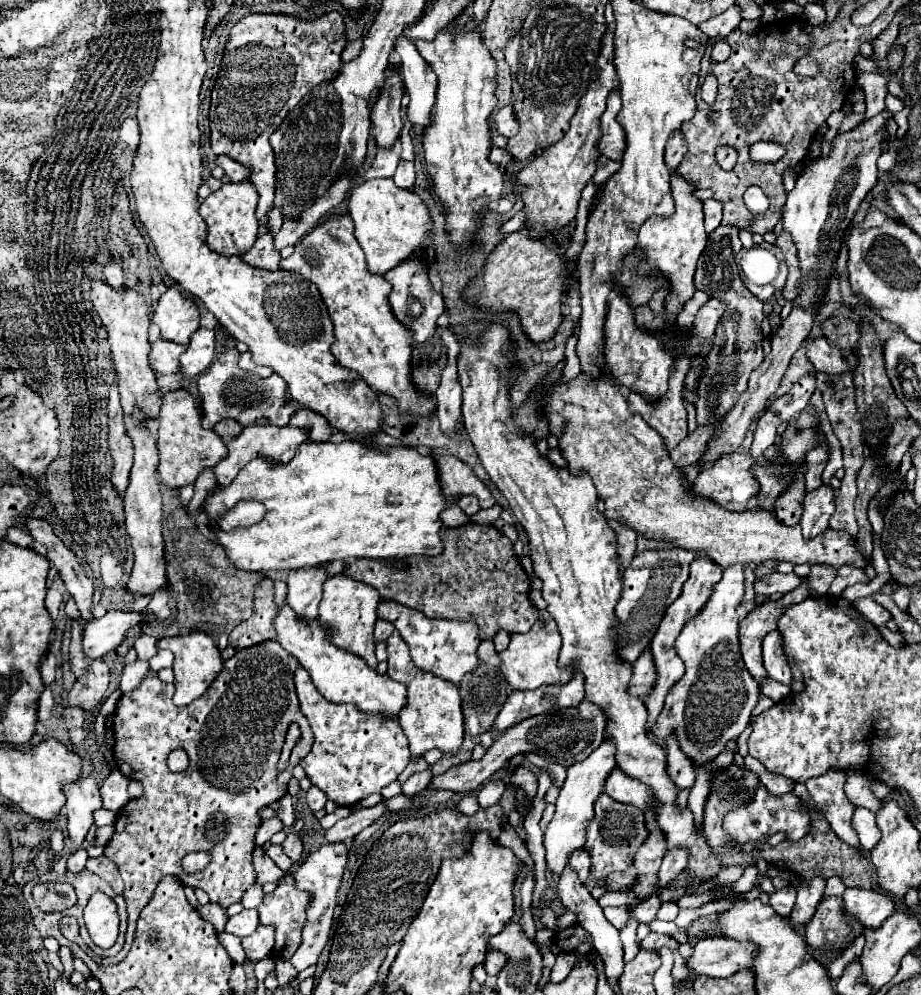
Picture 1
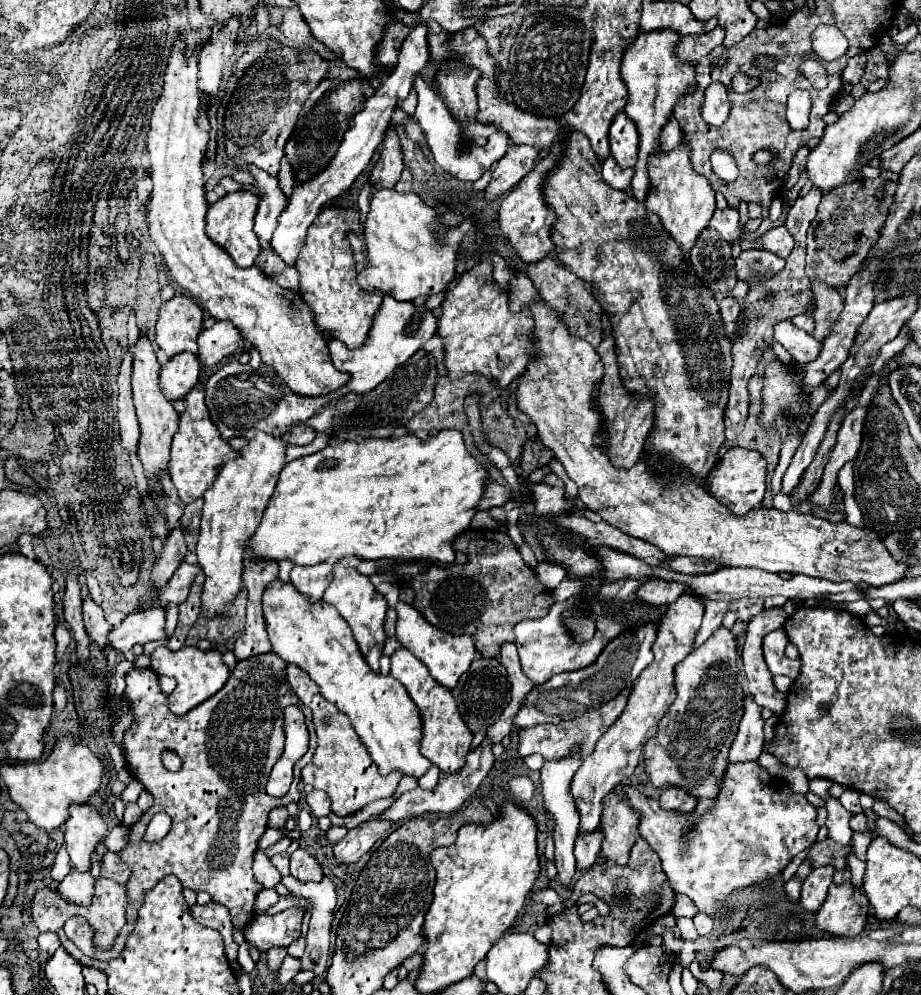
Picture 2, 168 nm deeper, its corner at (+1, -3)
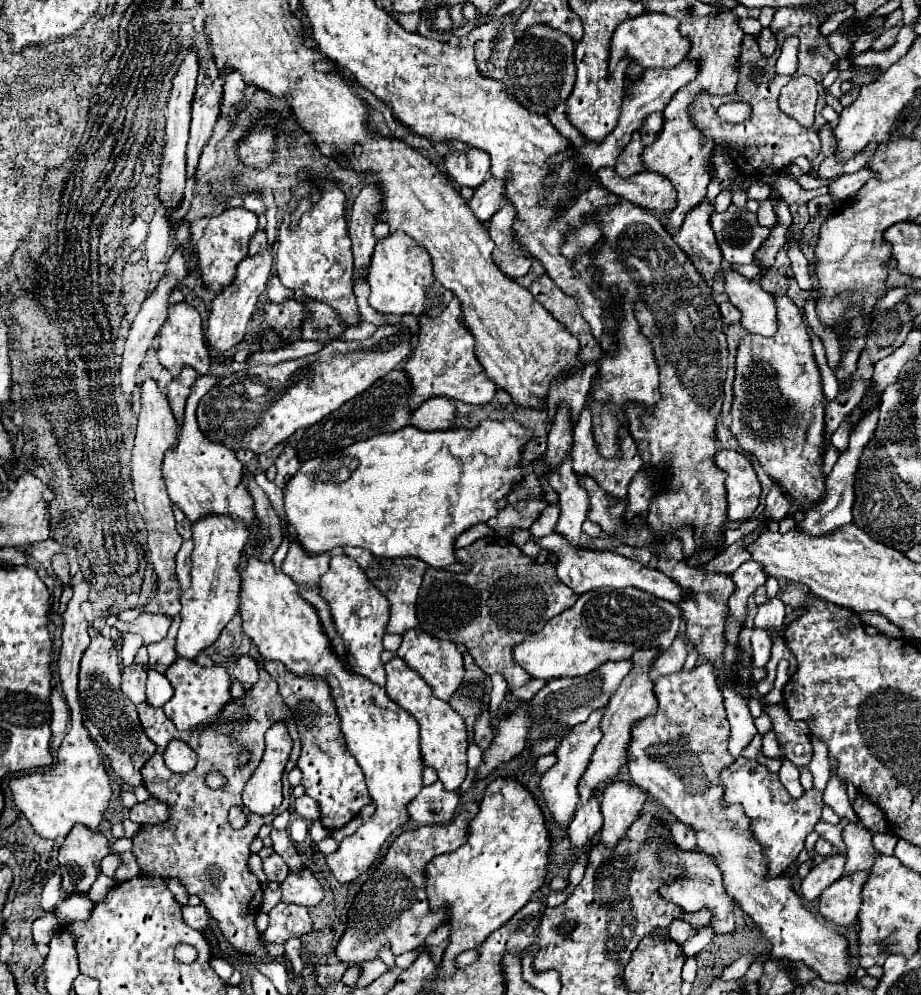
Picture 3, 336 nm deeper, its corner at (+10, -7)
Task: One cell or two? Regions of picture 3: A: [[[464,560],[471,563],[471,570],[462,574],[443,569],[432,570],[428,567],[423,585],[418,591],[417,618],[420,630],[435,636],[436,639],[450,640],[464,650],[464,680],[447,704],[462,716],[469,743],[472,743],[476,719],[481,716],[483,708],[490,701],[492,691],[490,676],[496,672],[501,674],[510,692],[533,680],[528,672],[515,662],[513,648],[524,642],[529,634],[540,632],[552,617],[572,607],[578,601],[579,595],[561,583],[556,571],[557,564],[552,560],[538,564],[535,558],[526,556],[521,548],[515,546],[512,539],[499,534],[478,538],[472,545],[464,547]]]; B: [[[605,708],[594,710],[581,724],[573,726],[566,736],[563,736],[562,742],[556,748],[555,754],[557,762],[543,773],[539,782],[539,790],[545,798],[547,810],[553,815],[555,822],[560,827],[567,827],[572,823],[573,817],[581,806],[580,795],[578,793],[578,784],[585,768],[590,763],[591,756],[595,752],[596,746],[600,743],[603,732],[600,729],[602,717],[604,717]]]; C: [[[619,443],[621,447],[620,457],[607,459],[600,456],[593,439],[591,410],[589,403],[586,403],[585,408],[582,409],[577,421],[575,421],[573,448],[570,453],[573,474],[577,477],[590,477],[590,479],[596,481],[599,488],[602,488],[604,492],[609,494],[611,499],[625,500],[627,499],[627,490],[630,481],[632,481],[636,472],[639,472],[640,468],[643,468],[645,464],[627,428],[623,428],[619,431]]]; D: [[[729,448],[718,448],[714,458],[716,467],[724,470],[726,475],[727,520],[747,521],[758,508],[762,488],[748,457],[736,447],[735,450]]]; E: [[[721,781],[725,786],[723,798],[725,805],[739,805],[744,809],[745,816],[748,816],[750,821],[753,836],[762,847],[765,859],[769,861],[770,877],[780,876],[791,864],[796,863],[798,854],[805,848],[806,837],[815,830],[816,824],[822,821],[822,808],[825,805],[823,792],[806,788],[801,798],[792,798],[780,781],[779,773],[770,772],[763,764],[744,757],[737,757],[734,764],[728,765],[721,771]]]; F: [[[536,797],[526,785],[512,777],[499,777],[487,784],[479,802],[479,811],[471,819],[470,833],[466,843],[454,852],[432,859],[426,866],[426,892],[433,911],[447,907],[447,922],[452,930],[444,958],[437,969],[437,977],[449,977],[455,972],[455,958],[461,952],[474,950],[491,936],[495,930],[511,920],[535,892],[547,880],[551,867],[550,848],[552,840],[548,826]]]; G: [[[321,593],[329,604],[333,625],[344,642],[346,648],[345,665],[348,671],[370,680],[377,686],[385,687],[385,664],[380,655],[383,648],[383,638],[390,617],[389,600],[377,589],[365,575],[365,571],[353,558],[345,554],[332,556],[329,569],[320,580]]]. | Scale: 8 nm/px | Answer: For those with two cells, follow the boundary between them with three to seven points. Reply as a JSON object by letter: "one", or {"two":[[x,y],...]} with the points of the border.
{"A":{"two":[[464,652],[466,651],[473,661],[489,676]]},"B":"one","C":"one","D":"one","E":"one","F":"one","G":"one"}

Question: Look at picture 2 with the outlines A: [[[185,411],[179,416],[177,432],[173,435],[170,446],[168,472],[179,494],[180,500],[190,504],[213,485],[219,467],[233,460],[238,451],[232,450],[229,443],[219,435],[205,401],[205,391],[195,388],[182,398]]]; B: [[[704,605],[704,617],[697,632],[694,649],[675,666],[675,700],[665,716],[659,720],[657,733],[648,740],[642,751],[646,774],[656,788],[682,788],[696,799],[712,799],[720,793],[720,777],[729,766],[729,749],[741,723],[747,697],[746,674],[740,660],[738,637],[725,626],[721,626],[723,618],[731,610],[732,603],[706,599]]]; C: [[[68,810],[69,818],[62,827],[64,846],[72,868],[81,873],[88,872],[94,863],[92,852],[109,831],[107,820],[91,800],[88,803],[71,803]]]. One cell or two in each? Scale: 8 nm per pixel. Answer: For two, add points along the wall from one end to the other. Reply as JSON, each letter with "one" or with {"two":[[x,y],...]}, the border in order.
{"A":"one","B":{"two":[[720,626],[704,641],[694,647]]},"C":"one"}

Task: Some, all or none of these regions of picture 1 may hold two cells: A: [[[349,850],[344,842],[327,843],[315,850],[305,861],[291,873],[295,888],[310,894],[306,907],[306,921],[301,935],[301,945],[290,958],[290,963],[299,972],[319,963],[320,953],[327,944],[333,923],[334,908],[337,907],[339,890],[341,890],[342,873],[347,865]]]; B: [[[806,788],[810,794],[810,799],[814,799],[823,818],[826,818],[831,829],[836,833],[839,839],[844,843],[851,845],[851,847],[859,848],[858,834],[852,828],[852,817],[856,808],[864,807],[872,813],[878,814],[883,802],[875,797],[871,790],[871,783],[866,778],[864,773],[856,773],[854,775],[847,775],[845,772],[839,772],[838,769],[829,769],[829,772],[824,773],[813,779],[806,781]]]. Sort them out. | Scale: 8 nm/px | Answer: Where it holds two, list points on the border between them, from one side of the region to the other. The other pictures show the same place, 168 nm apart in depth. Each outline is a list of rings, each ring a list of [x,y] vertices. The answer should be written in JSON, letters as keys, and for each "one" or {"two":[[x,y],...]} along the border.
{"A":"one","B":{"two":[[847,775],[843,791],[845,796],[857,807]]}}

